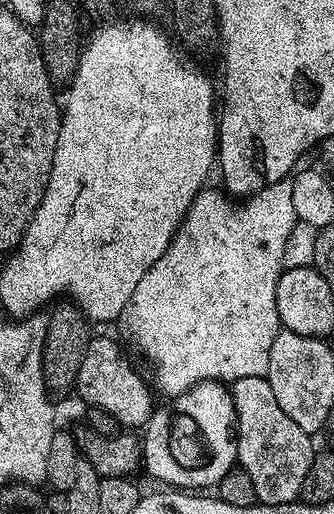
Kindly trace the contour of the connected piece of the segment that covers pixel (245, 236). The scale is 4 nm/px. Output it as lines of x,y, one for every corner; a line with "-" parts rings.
289,177
275,181
275,185
267,185
259,193
238,202
241,203
238,207
232,207
228,203
230,200
224,190
218,189
216,191
213,185
202,187
200,193
195,197
195,201
191,201
191,209
187,209
167,253
163,253
163,257
159,257
159,261
155,261
155,265
151,265
151,269
147,269
147,273
143,273
143,281
139,281
135,293
131,293
131,301
129,306
125,308
123,323
130,327
134,337
134,345
153,362
153,371
157,374
157,383
161,386
163,394
176,397
187,393
187,389
191,389
197,383
210,381
232,383
243,377
266,376
268,374
271,345
275,341
277,332
282,330
279,309
275,301
277,282
285,267
284,250
287,249
288,237
291,236
292,227
298,222
295,205
291,201
292,184
292,178

